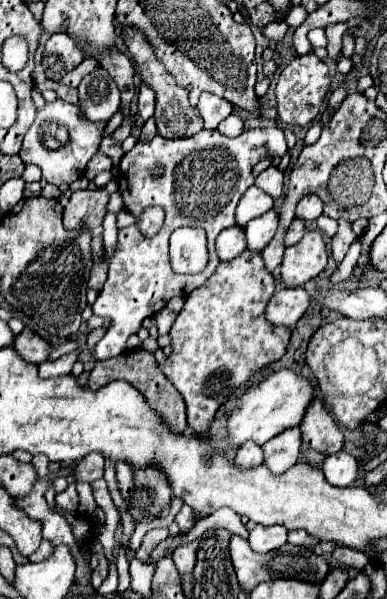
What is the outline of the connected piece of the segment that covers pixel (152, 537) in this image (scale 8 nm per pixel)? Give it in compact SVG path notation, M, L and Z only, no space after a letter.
M168 528L148 530L146 536L144 536L144 540L142 540L142 544L140 544L140 548L136 550L138 560L140 560L140 562L146 562L146 560L148 560L148 554L150 554L162 540L166 540L168 536L170 536L170 534L168 534Z

